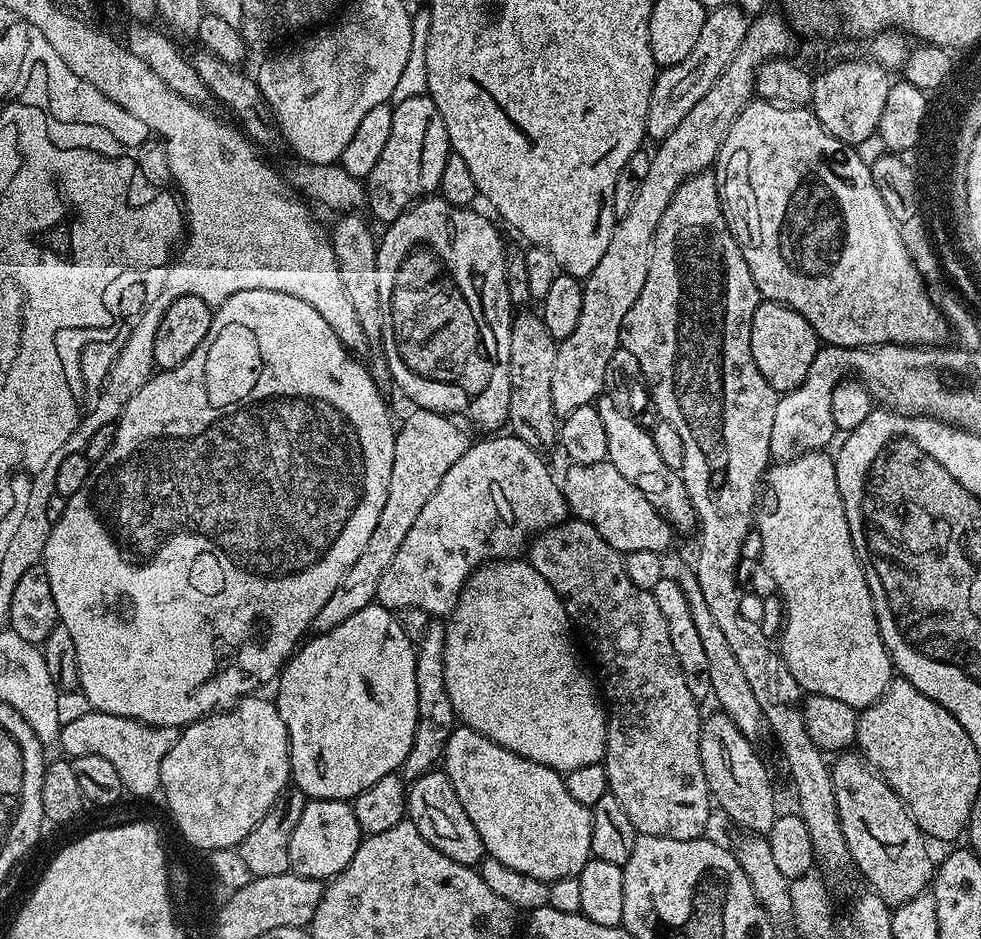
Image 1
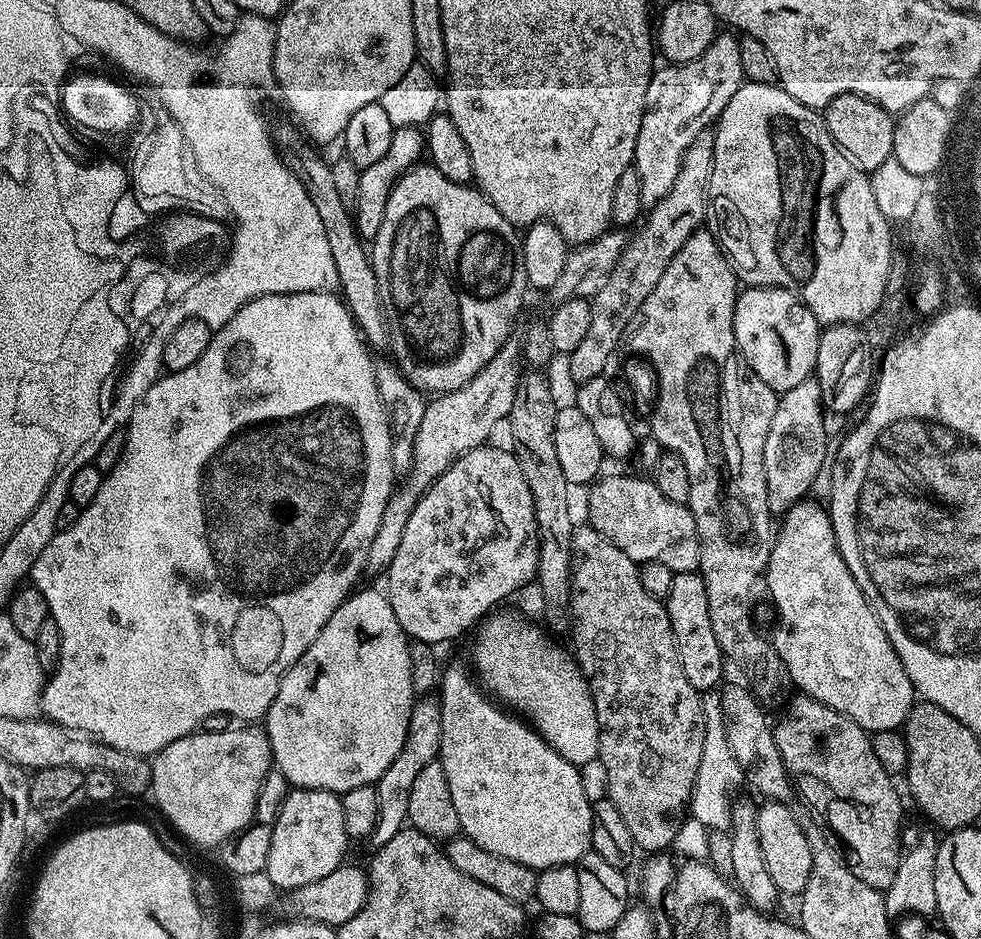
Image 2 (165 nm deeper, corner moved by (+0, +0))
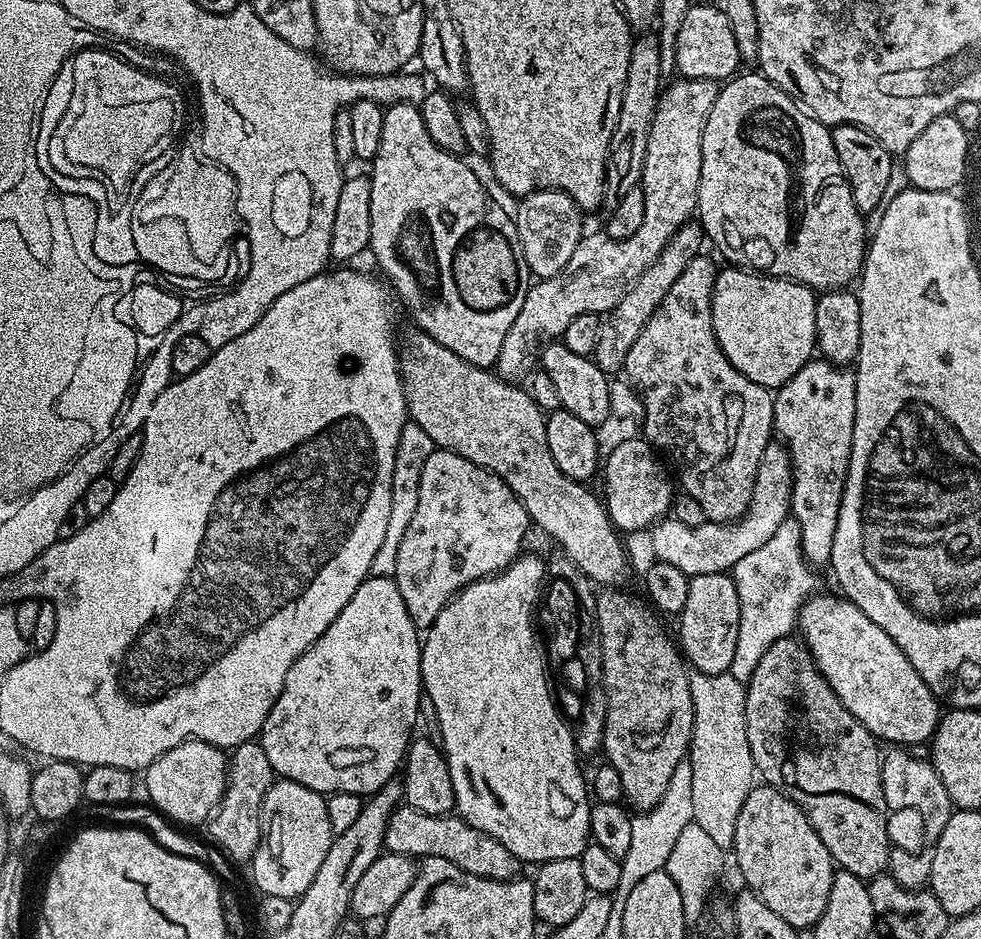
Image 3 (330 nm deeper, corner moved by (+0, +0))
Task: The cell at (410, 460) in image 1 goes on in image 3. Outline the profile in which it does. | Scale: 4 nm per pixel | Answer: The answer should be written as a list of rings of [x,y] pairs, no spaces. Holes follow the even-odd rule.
[[[687,77],[676,78],[669,88],[667,85],[666,90],[660,92],[646,138],[645,156],[638,183],[639,188],[644,191],[646,202],[642,227],[625,240],[610,238],[603,231],[596,232],[593,236],[585,235],[578,242],[570,262],[566,262],[561,272],[550,280],[537,279],[529,287],[526,298],[522,302],[522,310],[518,310],[518,318],[514,318],[514,326],[506,330],[506,342],[502,342],[502,350],[494,365],[494,371],[500,379],[520,382],[524,375],[525,379],[533,371],[532,360],[534,364],[534,357],[542,341],[545,338],[563,337],[566,326],[570,326],[570,322],[574,322],[578,314],[607,313],[608,309],[614,307],[623,298],[624,293],[628,291],[628,285],[635,282],[656,261],[658,254],[662,254],[672,235],[693,219],[694,211],[698,206],[696,191],[702,174],[702,130],[706,130],[706,118],[710,118],[710,110],[714,110],[714,102],[718,98],[720,89],[721,85],[715,80]]]

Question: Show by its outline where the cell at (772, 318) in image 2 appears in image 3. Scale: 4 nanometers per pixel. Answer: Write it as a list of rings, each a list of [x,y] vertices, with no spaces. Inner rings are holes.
[[[724,266],[717,271],[716,274],[716,293],[712,296],[712,321],[714,322],[714,334],[720,343],[720,349],[726,354],[726,358],[733,366],[742,374],[746,374],[746,378],[750,378],[750,382],[758,382],[763,388],[775,390],[781,388],[790,378],[794,378],[794,374],[798,374],[798,370],[802,370],[802,366],[813,359],[816,347],[816,302],[818,296],[813,289],[808,288],[804,284],[797,284],[794,280],[784,280],[780,276],[769,276],[761,274],[755,270],[745,270],[740,266]]]

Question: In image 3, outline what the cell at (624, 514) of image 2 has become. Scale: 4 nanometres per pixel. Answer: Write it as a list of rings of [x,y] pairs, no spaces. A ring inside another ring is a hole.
[[[769,443],[762,454],[752,504],[738,522],[705,522],[698,526],[686,526],[686,522],[678,522],[674,518],[661,518],[650,528],[653,557],[670,562],[670,566],[678,566],[678,570],[691,578],[698,574],[728,572],[740,558],[765,545],[792,510],[792,454],[783,443],[776,443]]]

